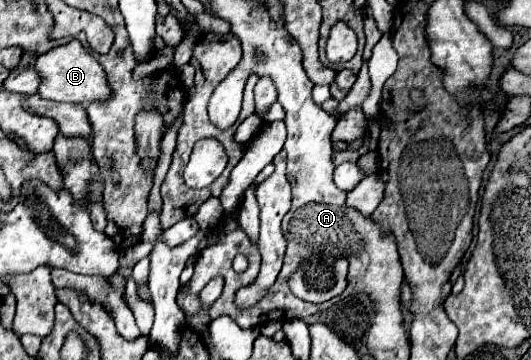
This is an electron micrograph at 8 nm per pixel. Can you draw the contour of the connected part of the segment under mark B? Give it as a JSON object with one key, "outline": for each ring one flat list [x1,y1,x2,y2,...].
{"outline":[[71,40,69,44,59,46,47,54,35,58,31,68,35,68,43,76,43,82,39,86,39,96,43,96,47,100,81,104,83,108,87,108,91,102,107,100,113,94,103,66,81,46,79,40]]}

